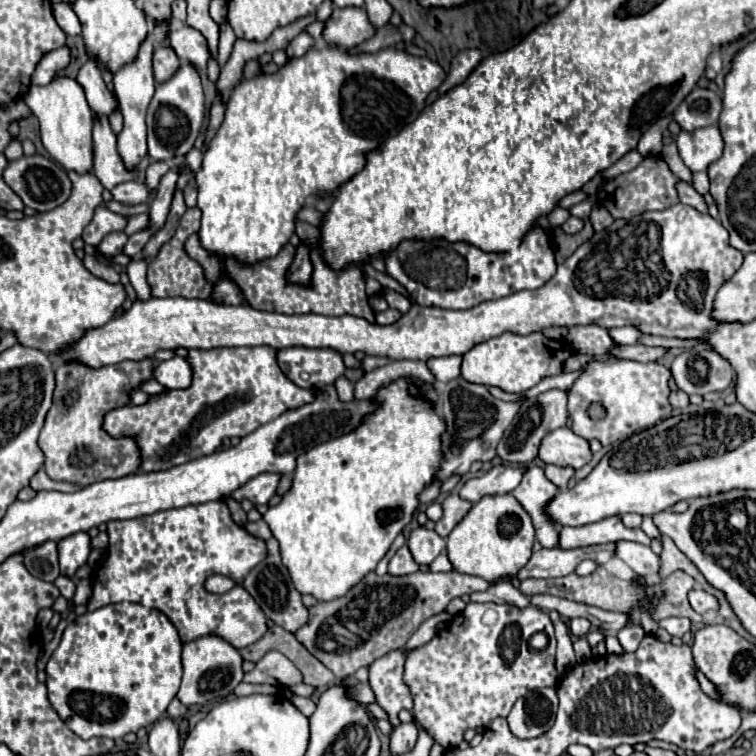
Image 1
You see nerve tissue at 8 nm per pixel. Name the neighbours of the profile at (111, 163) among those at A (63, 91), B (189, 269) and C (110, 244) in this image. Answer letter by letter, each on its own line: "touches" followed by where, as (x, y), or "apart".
A: touches (92, 143)
B: apart
C: apart

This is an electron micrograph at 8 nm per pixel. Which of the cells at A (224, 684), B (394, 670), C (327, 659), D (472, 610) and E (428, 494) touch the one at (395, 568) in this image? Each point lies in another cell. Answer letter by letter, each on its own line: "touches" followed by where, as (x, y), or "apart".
A: apart
B: apart
C: touches (402, 575)
D: apart
E: apart

